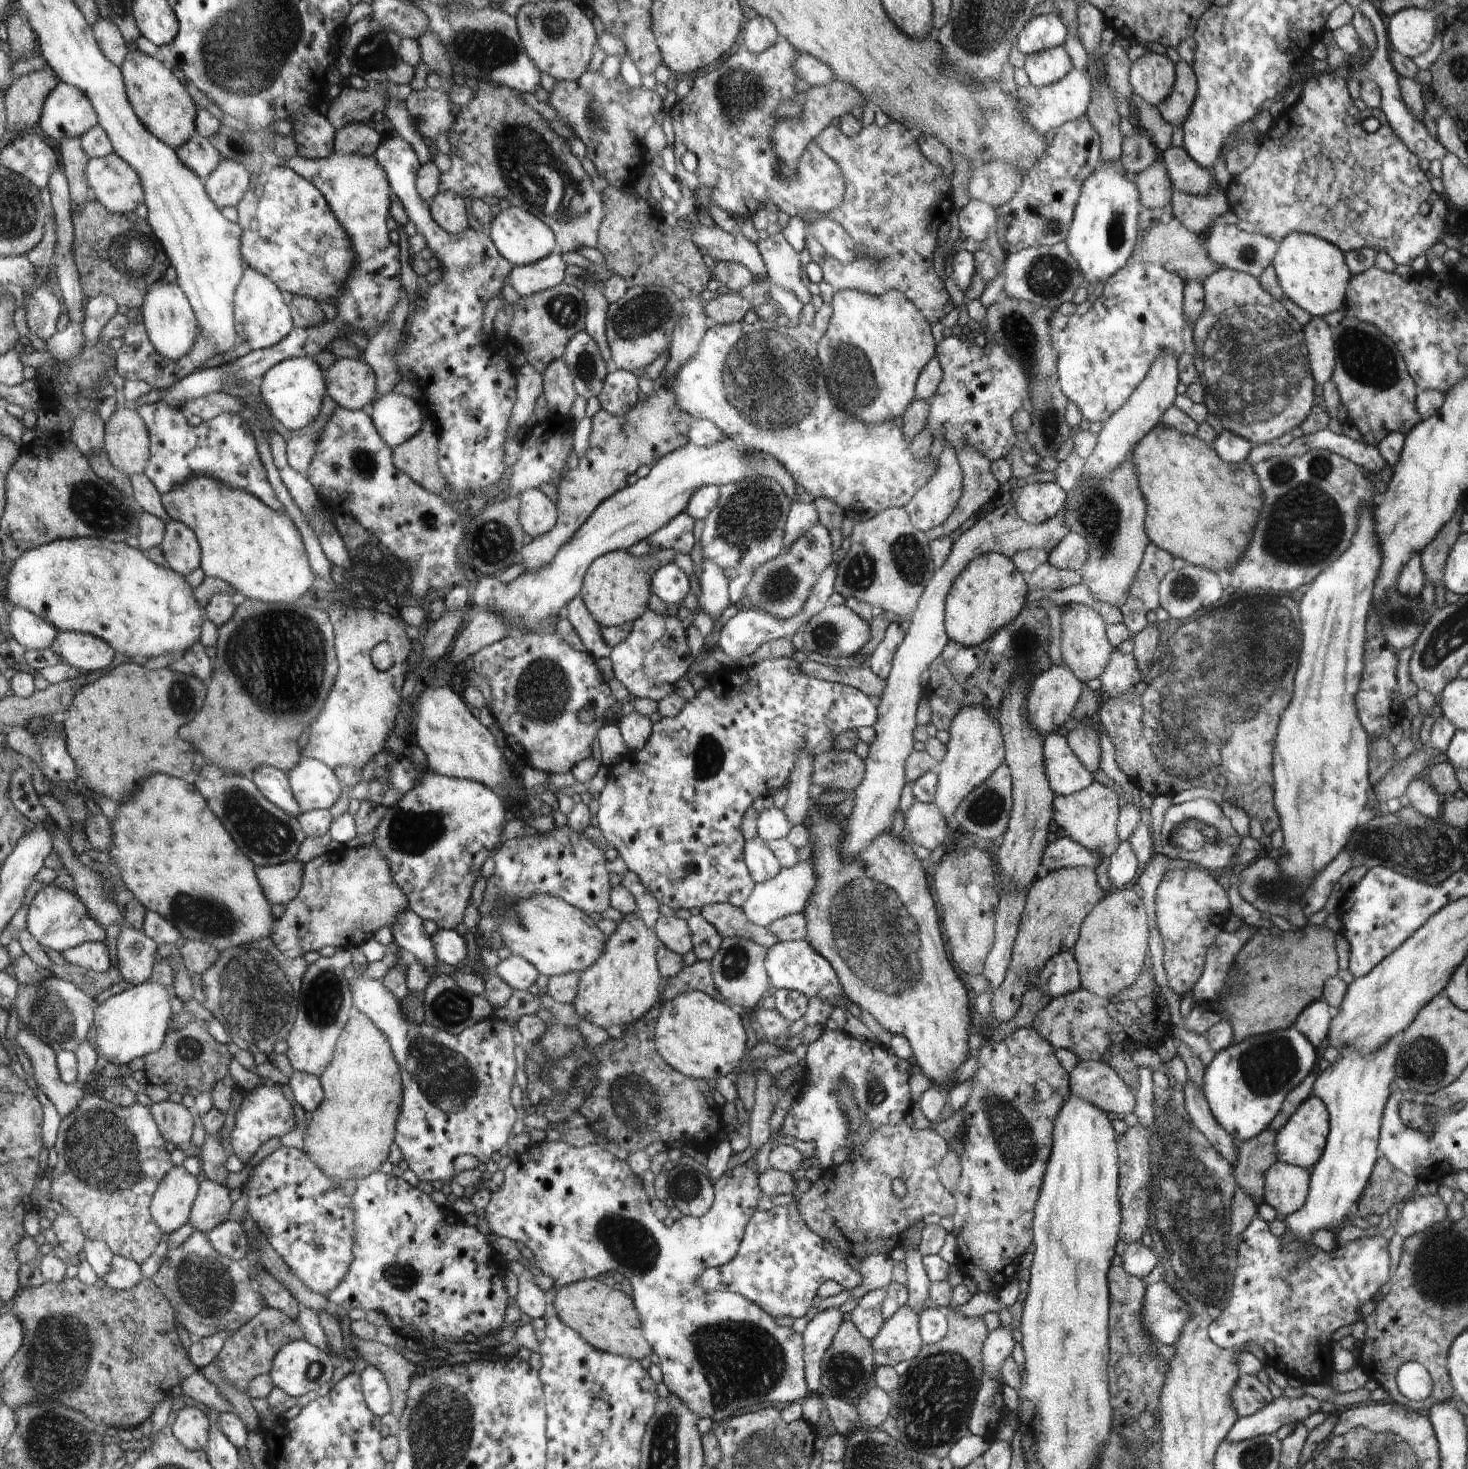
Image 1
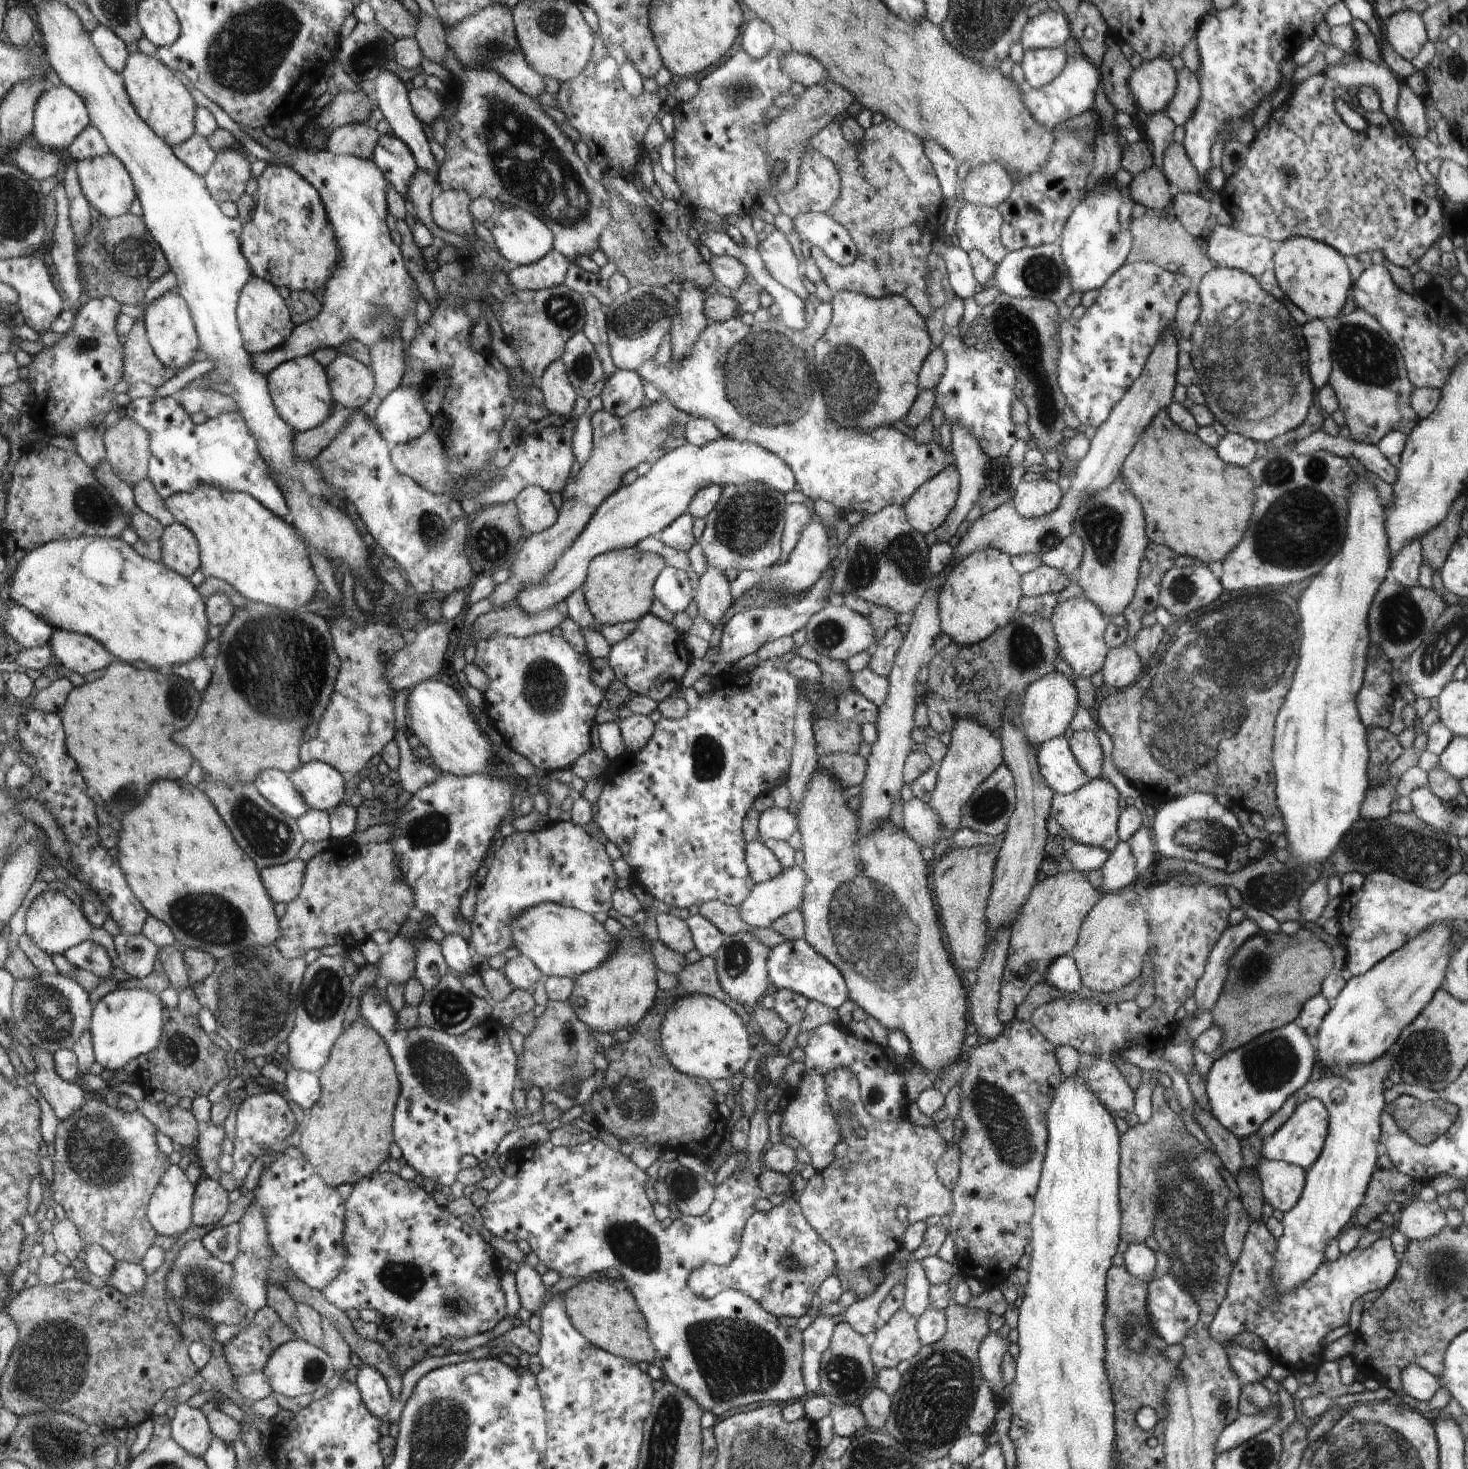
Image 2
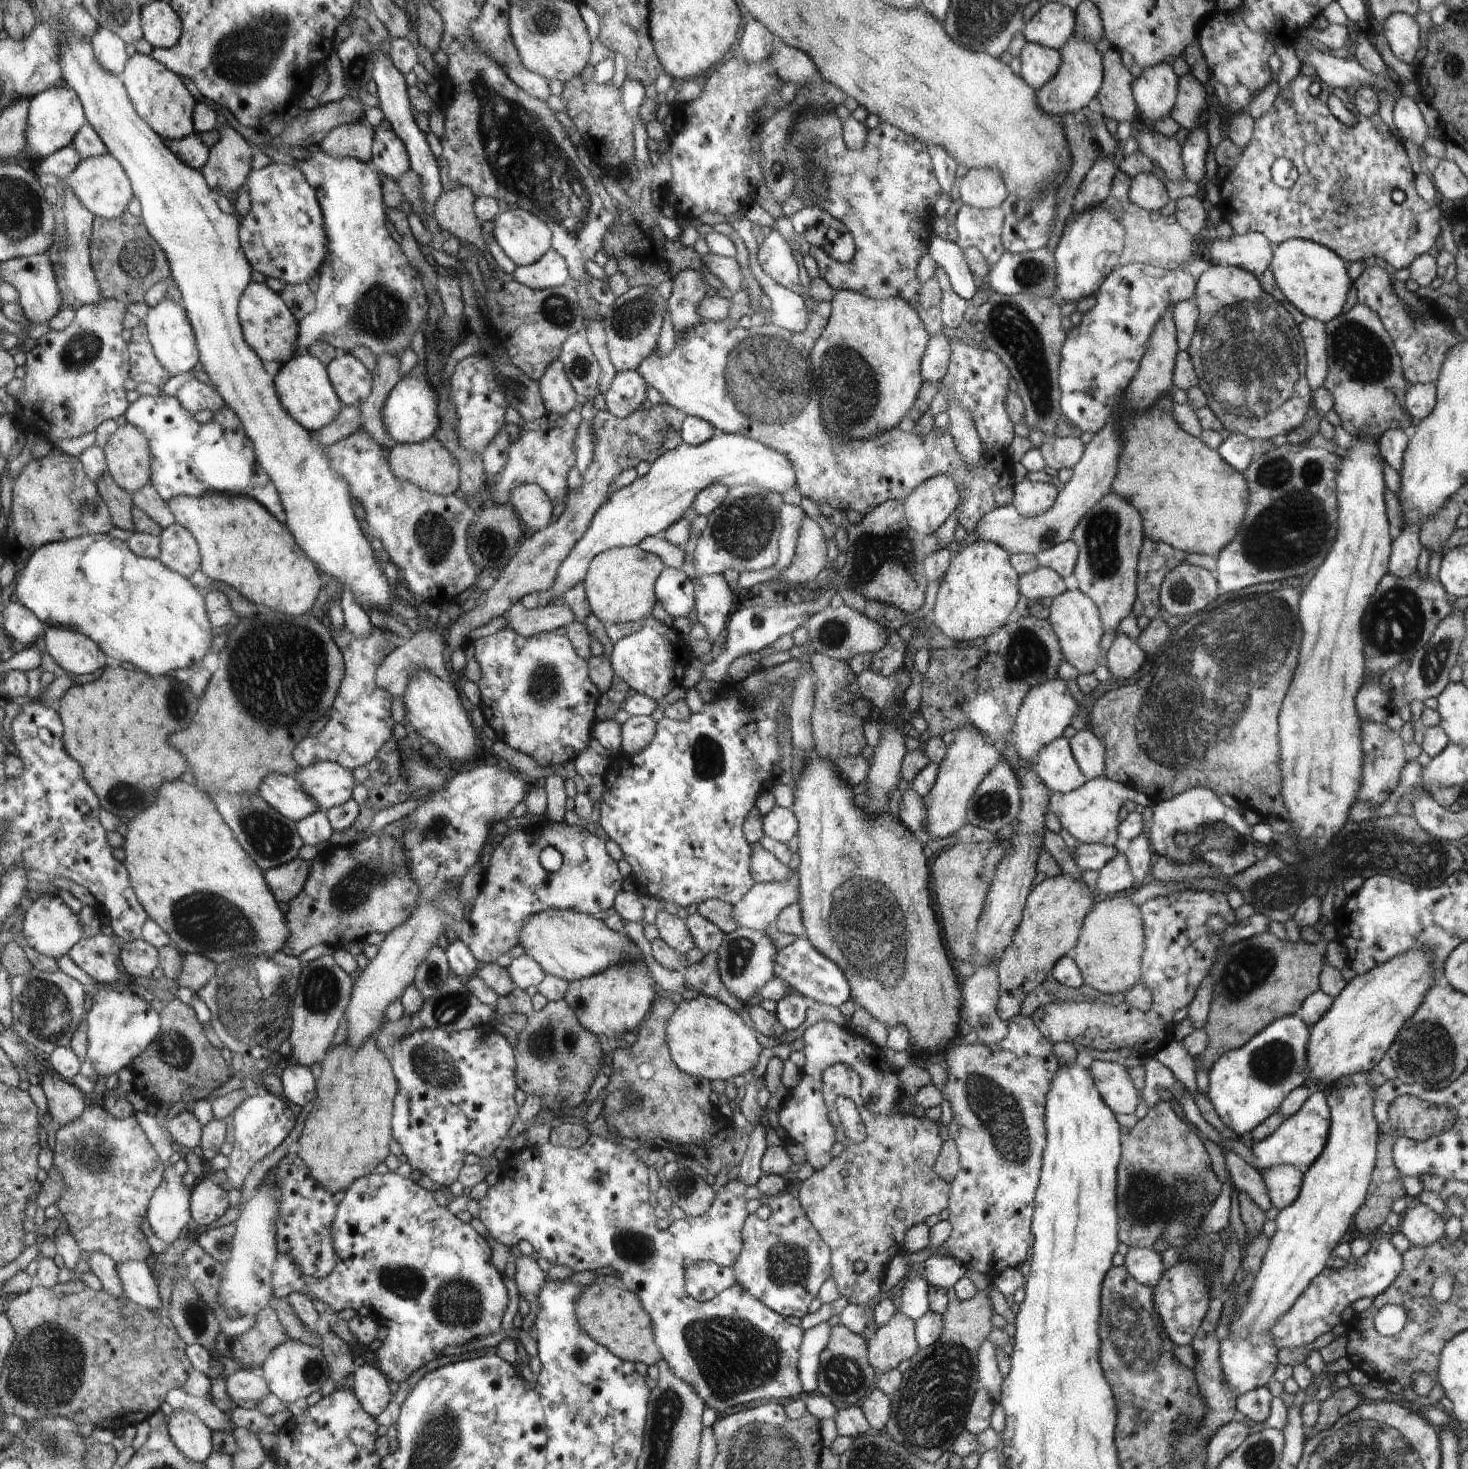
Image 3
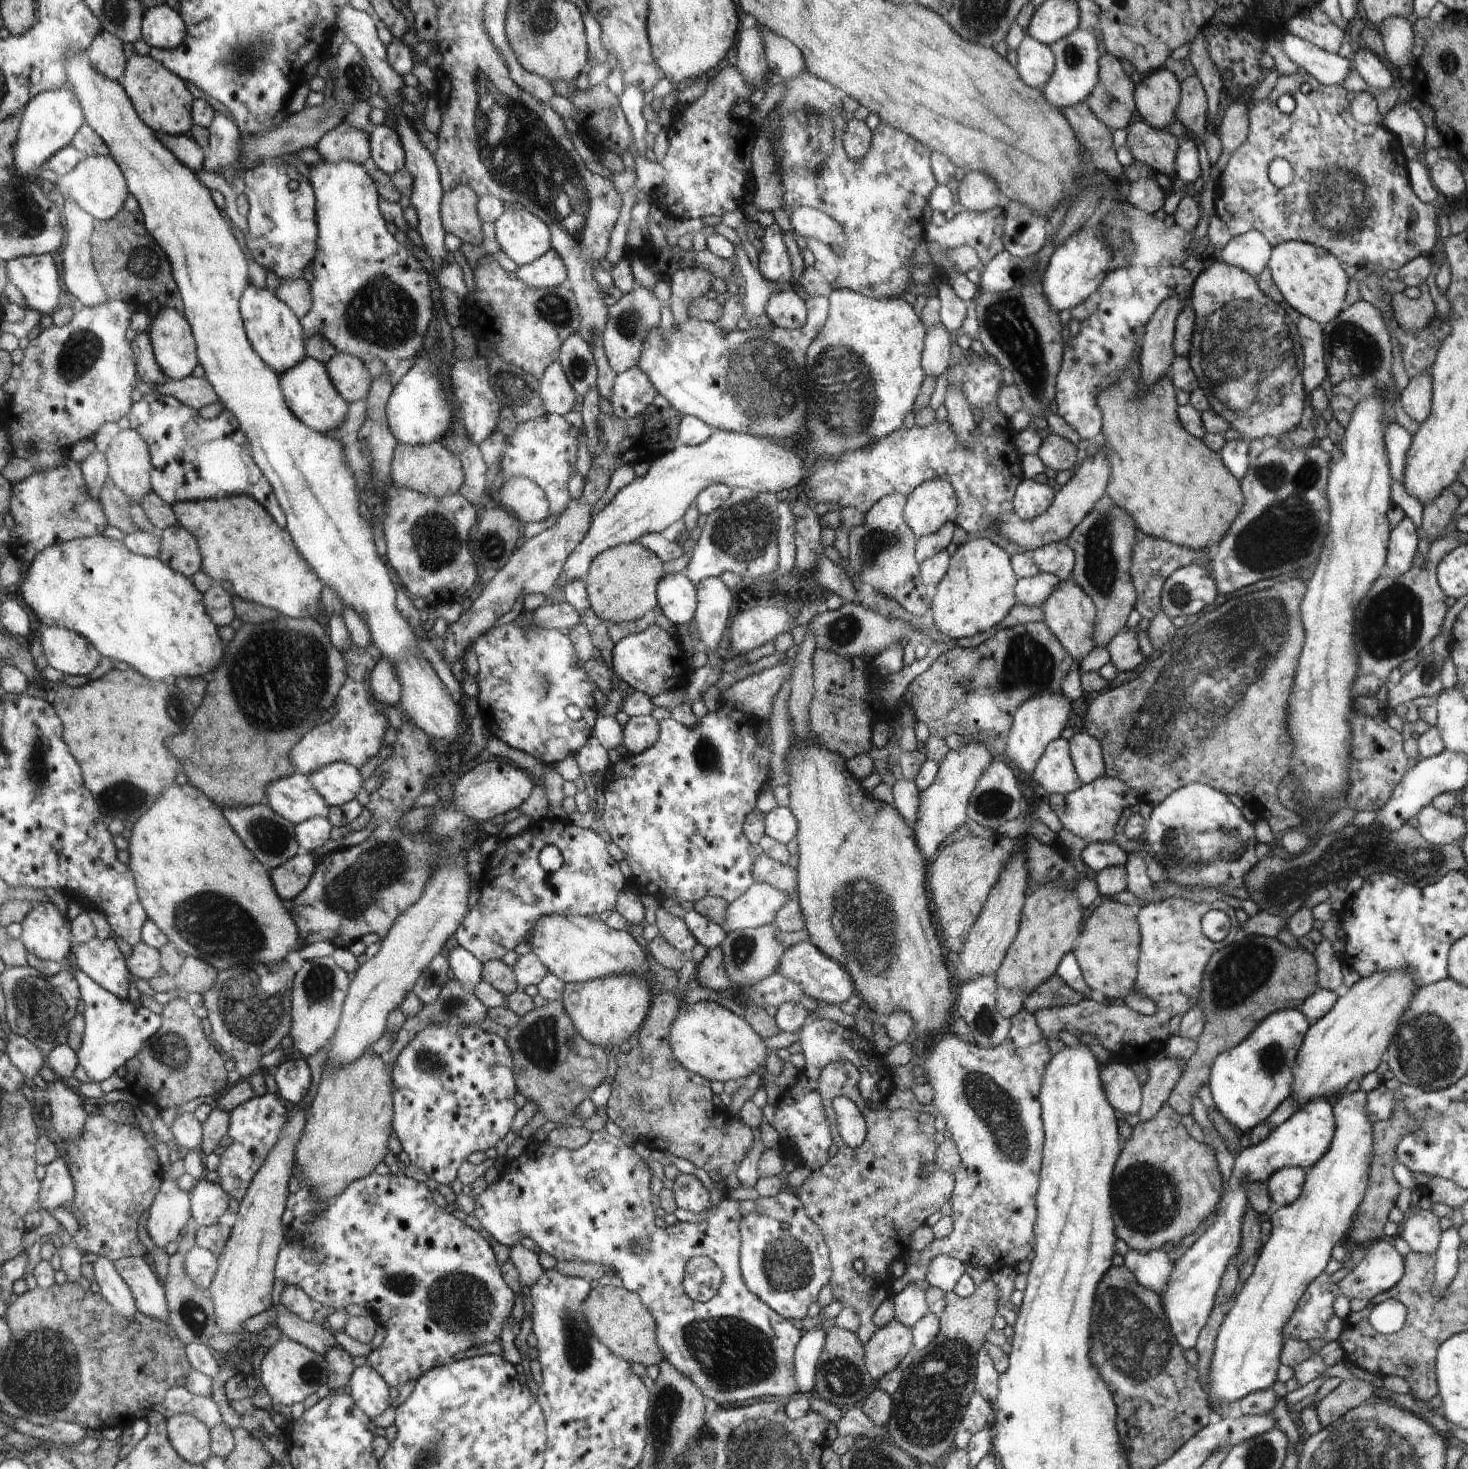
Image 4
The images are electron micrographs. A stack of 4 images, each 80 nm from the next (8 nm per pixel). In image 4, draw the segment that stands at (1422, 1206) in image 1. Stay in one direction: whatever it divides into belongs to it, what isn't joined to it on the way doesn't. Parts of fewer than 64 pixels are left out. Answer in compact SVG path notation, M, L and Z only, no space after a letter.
M1416 1208L1402 1230L1401 1238L1416 1254L1433 1254L1439 1246L1442 1228L1431 1210Z

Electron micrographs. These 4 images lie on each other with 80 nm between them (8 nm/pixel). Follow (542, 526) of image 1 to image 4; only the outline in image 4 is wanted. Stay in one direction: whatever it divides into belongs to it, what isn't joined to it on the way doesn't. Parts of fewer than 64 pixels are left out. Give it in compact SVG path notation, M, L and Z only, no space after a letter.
M510 476L510 480L500 479L500 502L509 512L513 512L522 523L541 522L548 516L548 498L540 485L524 476Z

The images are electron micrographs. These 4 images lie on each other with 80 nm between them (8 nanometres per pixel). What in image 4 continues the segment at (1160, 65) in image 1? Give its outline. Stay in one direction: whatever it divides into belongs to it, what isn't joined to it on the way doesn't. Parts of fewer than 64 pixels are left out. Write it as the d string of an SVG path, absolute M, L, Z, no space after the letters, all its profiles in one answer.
M1168 68L1155 70L1142 79L1137 88L1139 116L1153 128L1168 129L1176 121L1181 83Z

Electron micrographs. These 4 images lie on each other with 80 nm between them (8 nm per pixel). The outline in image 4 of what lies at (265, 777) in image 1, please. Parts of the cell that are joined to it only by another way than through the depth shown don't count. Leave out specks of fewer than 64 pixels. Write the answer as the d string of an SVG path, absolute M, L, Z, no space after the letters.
M295 773L270 784L267 806L295 826L318 817L328 818L332 808L307 776Z

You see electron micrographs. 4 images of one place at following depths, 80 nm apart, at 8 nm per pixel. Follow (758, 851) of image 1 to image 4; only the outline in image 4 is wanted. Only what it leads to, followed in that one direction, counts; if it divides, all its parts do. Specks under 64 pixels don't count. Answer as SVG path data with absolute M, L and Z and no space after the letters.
M761 851L753 868L753 880L756 883L773 885L790 898L796 894L799 883L796 869L773 860Z

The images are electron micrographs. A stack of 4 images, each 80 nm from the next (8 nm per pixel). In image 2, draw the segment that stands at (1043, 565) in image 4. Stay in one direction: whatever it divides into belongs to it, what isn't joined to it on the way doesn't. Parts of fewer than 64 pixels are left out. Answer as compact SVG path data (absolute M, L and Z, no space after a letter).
M1073 532L1062 543L1058 543L1052 551L1041 555L1041 562L1067 575L1076 574L1083 557L1083 542L1080 537Z

